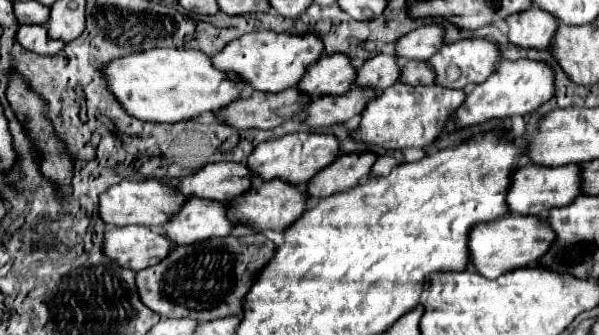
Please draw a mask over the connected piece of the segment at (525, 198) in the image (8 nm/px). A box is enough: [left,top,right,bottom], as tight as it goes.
[508,164,580,214]

